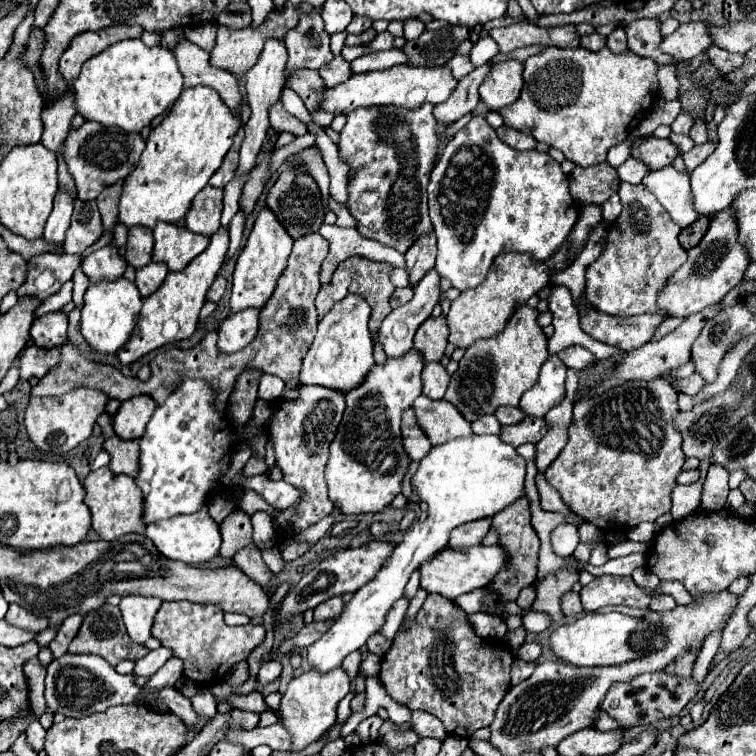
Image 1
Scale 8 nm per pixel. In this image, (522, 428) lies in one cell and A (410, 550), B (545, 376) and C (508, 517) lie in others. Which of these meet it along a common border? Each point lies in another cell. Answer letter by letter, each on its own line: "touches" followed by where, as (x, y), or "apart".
A: touches (505, 442)
B: touches (535, 415)
C: apart

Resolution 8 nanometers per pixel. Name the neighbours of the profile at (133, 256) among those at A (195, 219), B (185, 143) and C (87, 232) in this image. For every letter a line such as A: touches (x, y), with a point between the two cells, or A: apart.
A: apart
B: touches (141, 226)
C: apart

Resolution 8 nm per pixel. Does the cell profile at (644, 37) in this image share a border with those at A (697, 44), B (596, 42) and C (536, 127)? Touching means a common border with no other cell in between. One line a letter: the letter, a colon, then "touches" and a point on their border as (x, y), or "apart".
A: touches (665, 52)
B: apart
C: touches (643, 56)

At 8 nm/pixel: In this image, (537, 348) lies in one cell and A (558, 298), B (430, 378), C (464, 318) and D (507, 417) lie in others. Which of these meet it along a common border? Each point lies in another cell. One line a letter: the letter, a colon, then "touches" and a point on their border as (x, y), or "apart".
A: touches (548, 349)
B: touches (447, 386)
C: touches (501, 330)
D: touches (505, 406)

